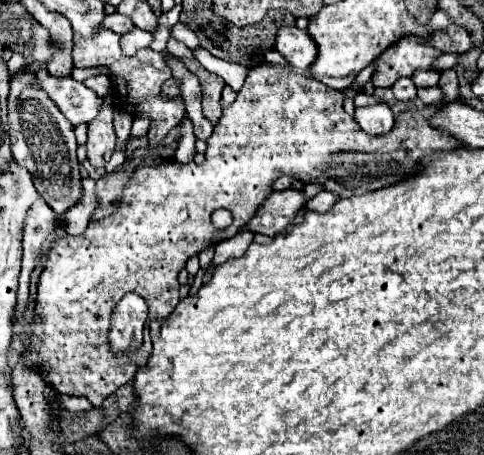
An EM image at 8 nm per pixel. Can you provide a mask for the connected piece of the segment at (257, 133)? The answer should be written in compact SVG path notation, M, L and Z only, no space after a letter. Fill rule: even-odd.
M267 62L254 66L254 68L251 68L248 72L242 90L236 94L236 100L234 100L230 106L224 106L222 118L220 118L220 122L214 126L214 134L208 138L208 150L206 150L206 160L204 160L204 164L198 166L198 164L194 164L194 162L188 162L188 164L180 164L180 162L168 162L168 164L166 164L166 162L164 162L164 164L158 164L158 166L140 166L140 168L132 174L132 178L128 180L126 188L124 188L124 192L122 192L120 208L118 208L114 214L110 214L110 216L106 216L106 218L102 218L102 220L90 222L88 228L86 228L86 232L84 232L82 236L64 236L64 238L58 238L58 240L52 244L52 250L50 250L50 254L48 254L48 262L46 262L46 266L44 266L44 272L42 272L40 284L38 284L36 316L40 318L40 334L32 338L32 344L28 344L28 346L32 348L32 356L30 356L28 360L34 362L36 366L40 366L40 370L42 370L46 382L52 384L60 394L84 396L84 398L88 398L88 400L92 402L92 406L94 406L96 410L100 410L102 402L104 402L110 394L114 394L114 390L118 390L122 384L126 384L128 380L134 378L134 374L138 372L138 368L142 368L142 366L148 362L150 352L152 352L152 344L150 344L150 340L146 338L144 344L142 344L142 350L138 350L136 354L130 354L130 356L128 356L128 354L124 354L124 356L120 356L120 354L116 354L116 356L110 354L106 332L108 332L108 326L110 326L110 310L114 308L114 304L116 304L126 292L136 292L138 296L142 296L142 298L146 300L148 310L150 310L150 320L164 320L164 318L168 318L170 312L178 306L178 288L180 288L180 284L178 284L178 272L186 266L186 262L188 262L194 254L200 254L200 252L206 250L208 246L216 246L218 242L228 240L228 238L232 238L238 230L242 230L242 228L250 222L250 218L256 214L258 206L262 206L262 202L266 202L266 198L272 194L272 184L274 184L276 178L280 178L280 176L284 176L284 174L296 176L296 178L298 178L300 182L304 182L304 184L308 184L308 182L312 182L312 184L324 184L326 190L332 190L332 192L338 194L340 198L348 198L348 196L352 196L352 194L364 194L366 190L376 190L376 188L382 188L382 186L386 186L386 184L398 182L398 180L402 180L406 174L414 172L414 166L416 166L416 162L418 162L420 158L424 158L424 156L428 156L428 154L432 154L432 152L436 152L436 150L454 150L454 148L460 146L458 142L454 142L454 138L450 138L450 134L444 134L444 132L440 132L440 130L432 130L432 128L430 128L428 118L434 116L434 110L436 110L438 106L426 106L424 112L416 112L416 114L410 114L410 112L408 112L408 114L402 114L402 116L396 118L396 124L394 124L394 128L390 130L390 134L370 136L370 134L362 132L360 126L358 126L358 122L344 112L342 102L344 102L344 96L342 96L340 90L328 88L328 86L324 86L324 84L318 82L318 80L307 78L301 74L292 72L286 67L268 64ZM218 208L226 208L226 210L232 212L232 218L234 218L234 220L232 220L232 226L226 228L226 230L216 230L214 224L212 224L212 220L210 220L210 214L212 214L214 210L218 210Z

